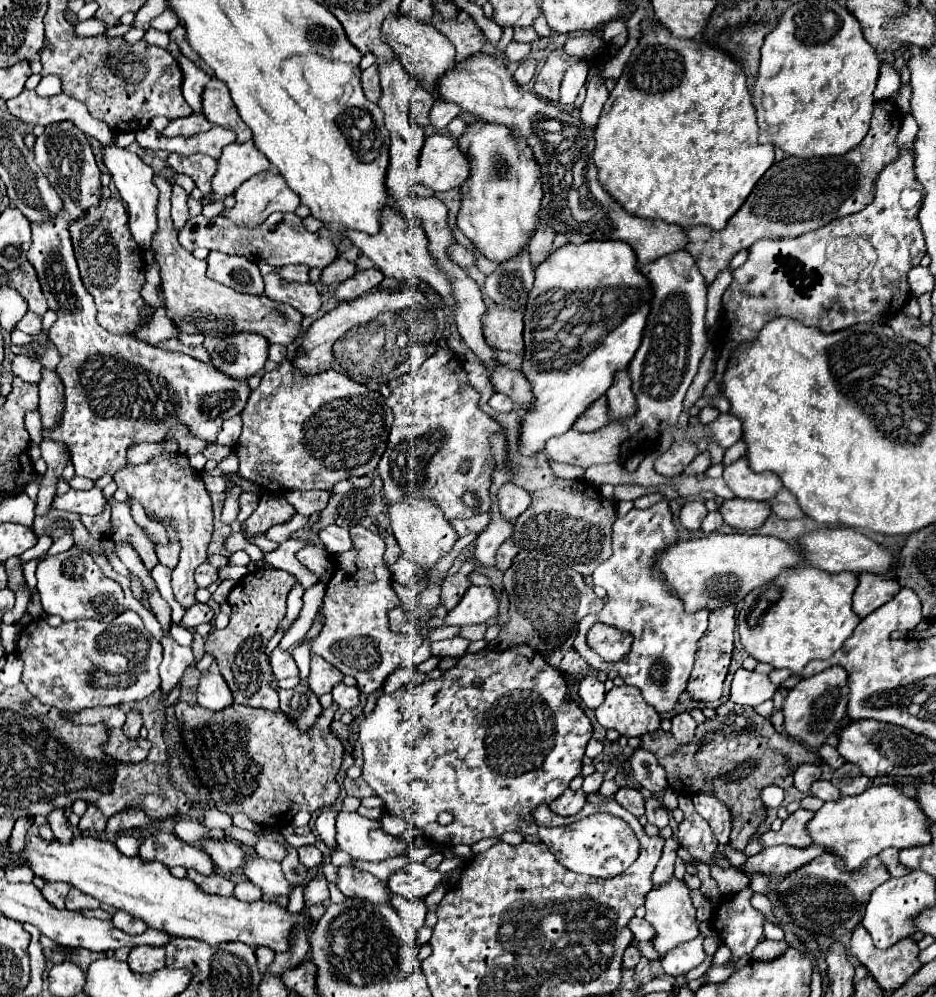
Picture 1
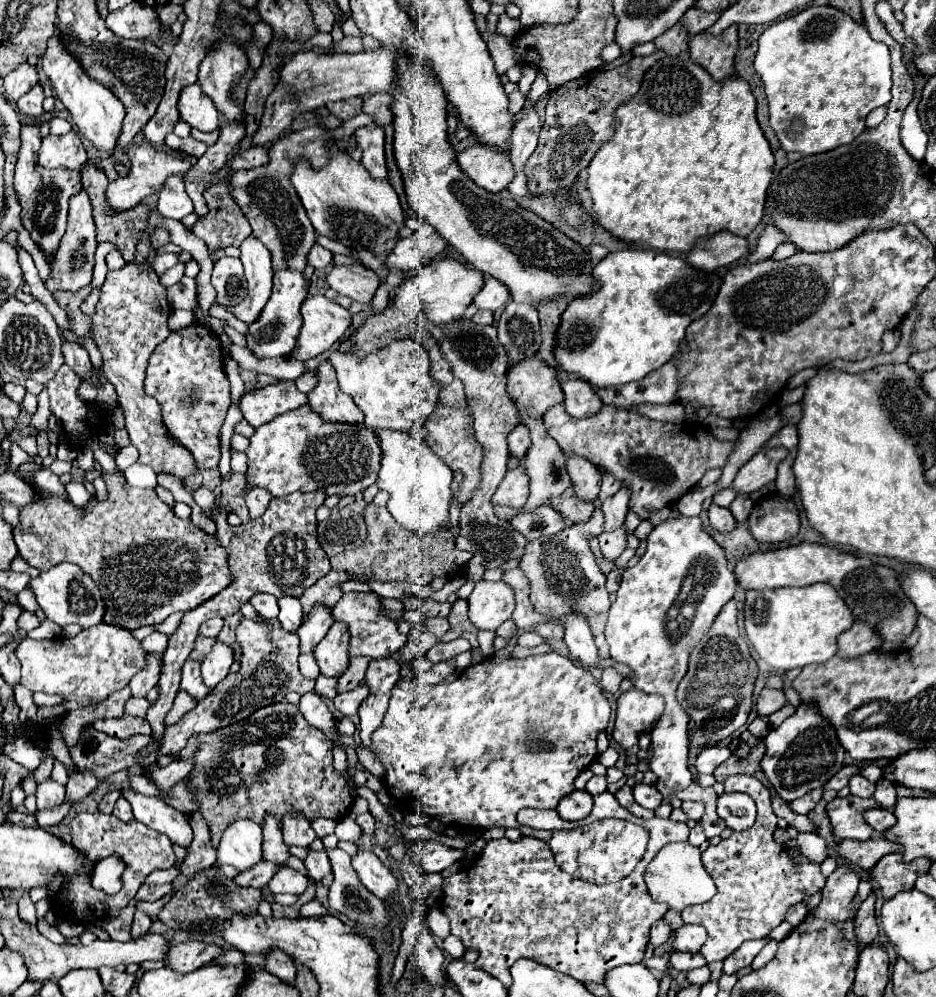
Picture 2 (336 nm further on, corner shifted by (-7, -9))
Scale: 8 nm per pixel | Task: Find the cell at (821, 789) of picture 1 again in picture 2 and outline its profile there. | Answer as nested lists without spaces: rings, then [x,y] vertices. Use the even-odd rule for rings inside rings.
[[[869,808],[869,810],[863,812],[863,818],[875,830],[875,834],[881,834],[881,830],[887,830],[895,822],[893,812],[883,810],[883,808]]]

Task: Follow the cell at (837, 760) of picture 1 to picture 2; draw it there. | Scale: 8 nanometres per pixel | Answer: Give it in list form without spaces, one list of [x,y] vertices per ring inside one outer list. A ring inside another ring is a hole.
[[[855,774],[855,776],[849,780],[849,788],[851,788],[851,794],[855,794],[855,796],[859,796],[859,798],[871,798],[871,796],[873,796],[873,790],[875,790],[875,784],[869,782],[865,776]]]

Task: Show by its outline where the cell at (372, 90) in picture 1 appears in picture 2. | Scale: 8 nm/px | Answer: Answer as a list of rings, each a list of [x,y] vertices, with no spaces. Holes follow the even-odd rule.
[[[351,98],[351,100],[341,100],[341,102],[331,102],[327,104],[327,110],[335,114],[339,120],[349,120],[361,114],[361,104],[363,104],[361,98]]]

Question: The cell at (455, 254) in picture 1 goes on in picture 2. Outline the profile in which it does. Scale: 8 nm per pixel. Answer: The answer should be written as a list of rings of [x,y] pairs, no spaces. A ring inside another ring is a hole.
[[[485,274],[483,288],[479,290],[479,294],[475,296],[473,302],[481,310],[501,310],[509,302],[509,296],[511,296],[511,292],[509,292],[509,288],[505,284],[501,284],[493,276]]]

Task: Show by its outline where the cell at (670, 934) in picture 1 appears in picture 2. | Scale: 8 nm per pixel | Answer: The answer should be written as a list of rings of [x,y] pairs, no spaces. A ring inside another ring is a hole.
[[[675,842],[669,846],[663,846],[659,854],[653,858],[653,862],[645,870],[645,882],[649,888],[649,894],[655,902],[667,904],[675,912],[683,912],[687,906],[703,904],[713,898],[715,894],[715,882],[707,874],[699,848],[691,846],[689,842]]]

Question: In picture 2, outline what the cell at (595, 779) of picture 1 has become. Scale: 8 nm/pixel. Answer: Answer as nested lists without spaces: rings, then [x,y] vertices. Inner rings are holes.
[[[593,776],[593,778],[587,782],[585,790],[587,790],[591,796],[603,794],[603,792],[607,790],[607,780],[605,780],[605,776]]]

